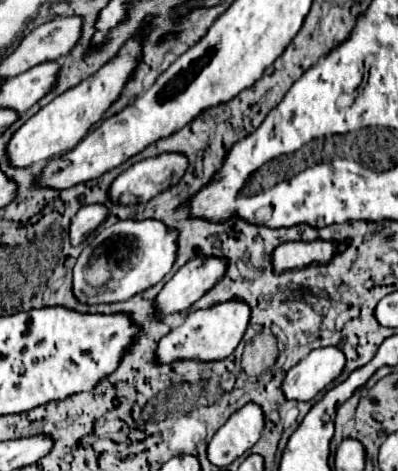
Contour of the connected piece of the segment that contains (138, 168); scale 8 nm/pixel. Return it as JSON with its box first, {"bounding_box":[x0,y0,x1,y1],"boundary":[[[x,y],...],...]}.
{"bounding_box":[111,153,189,205],"boundary":[[[161,153],[143,159],[123,171],[111,185],[111,199],[123,205],[147,203],[165,189],[177,185],[189,167],[183,153]]]}

